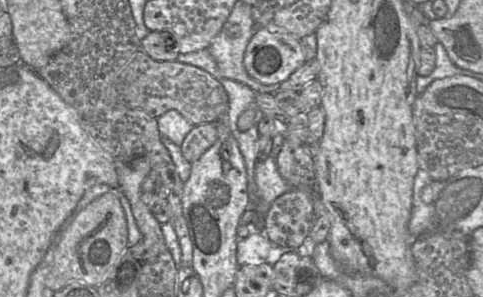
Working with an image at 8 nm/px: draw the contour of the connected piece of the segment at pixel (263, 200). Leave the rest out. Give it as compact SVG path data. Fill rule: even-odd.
M271 155L263 161L257 161L255 165L255 184L256 184L256 192L257 192L257 203L255 206L255 210L257 211L260 219L263 219L263 216L267 213L269 206L281 195L288 192L290 190L289 184L283 179L278 171L276 158Z

